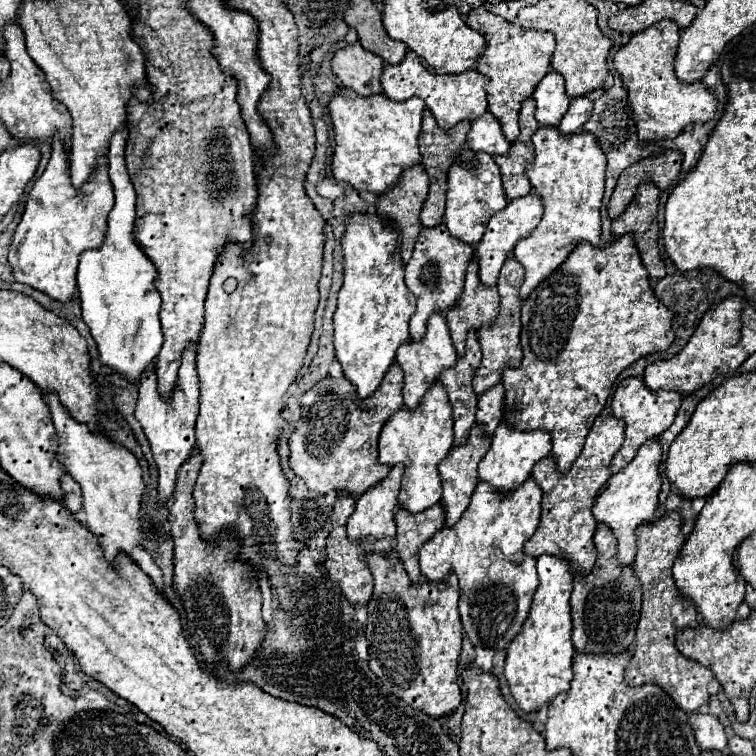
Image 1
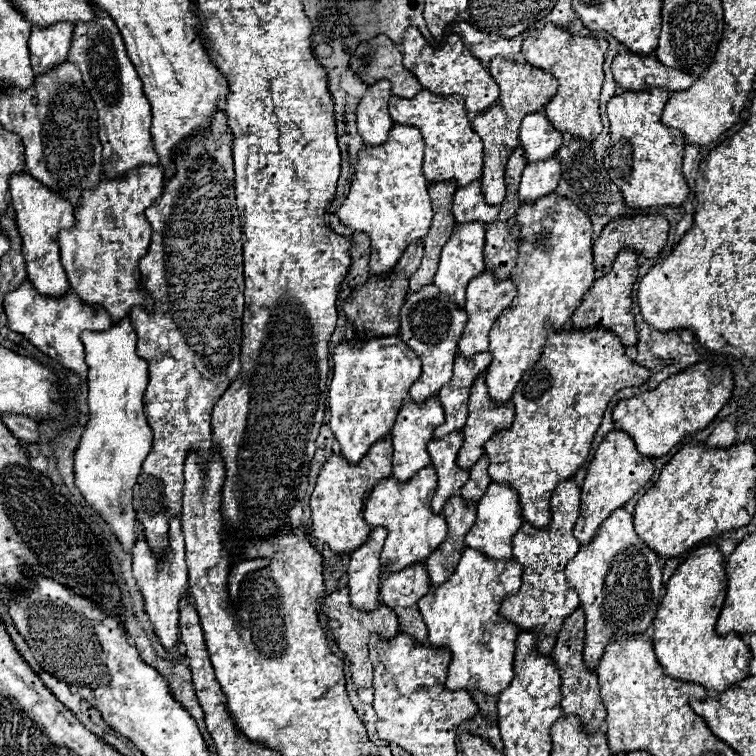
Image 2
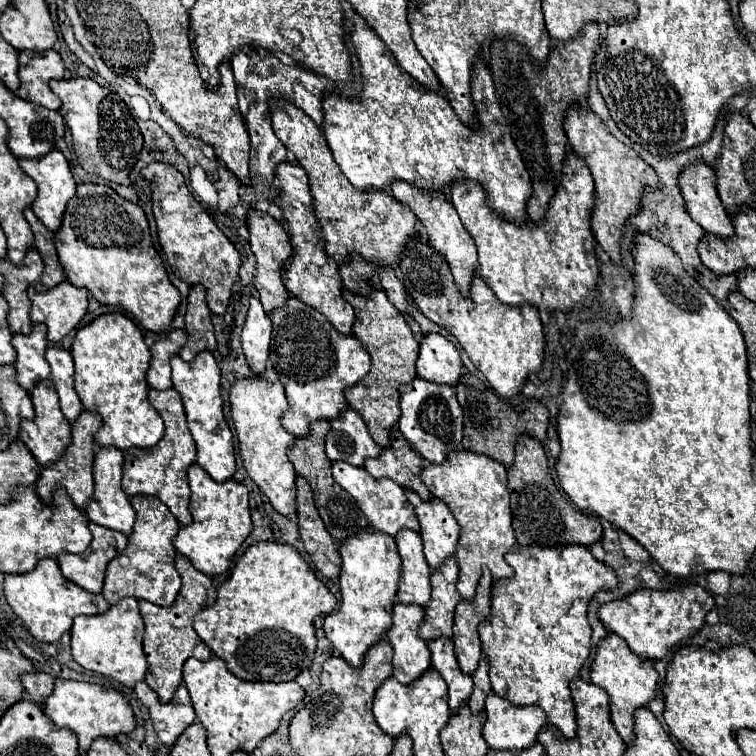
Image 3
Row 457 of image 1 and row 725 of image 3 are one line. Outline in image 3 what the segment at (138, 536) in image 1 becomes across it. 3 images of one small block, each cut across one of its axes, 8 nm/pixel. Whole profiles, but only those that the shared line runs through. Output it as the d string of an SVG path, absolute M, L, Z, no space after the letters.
M56 678L52 694L48 698L44 698L40 706L42 706L42 712L46 712L46 716L50 716L50 720L54 720L56 726L76 732L80 752L86 752L90 748L92 740L98 736L114 738L120 732L122 734L132 732L136 726L132 708L124 700L124 696L120 692L116 692L114 688L106 688L100 684Z

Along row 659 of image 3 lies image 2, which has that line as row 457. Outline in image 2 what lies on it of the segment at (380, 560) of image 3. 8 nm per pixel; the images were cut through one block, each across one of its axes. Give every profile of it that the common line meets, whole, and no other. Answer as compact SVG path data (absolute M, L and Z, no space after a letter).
M400 336L370 338L364 342L350 340L334 350L334 376L328 392L330 428L340 442L340 452L348 464L356 466L374 442L390 434L402 402L408 398L410 386L420 378L420 370L420 358L400 340Z

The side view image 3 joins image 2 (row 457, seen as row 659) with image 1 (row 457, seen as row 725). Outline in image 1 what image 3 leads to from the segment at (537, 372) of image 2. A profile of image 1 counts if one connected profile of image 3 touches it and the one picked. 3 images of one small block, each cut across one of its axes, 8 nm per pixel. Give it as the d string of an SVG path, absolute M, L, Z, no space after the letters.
M630 234L608 242L608 246L602 250L582 242L582 246L576 246L568 260L522 304L520 338L524 358L518 370L510 368L502 374L502 384L506 390L502 424L518 432L548 432L552 438L552 458L556 460L556 470L566 474L580 456L588 430L592 428L600 410L606 406L618 374L636 360L662 352L672 344L674 332L670 328L670 320L672 314L650 290L648 272L642 266L638 248L634 246Z

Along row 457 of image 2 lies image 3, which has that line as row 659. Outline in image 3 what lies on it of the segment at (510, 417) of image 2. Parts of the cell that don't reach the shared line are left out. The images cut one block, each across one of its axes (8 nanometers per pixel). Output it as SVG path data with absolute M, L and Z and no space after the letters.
M484 570L478 588L476 598L472 602L460 600L456 606L456 618L454 618L454 648L456 658L460 664L460 670L470 676L482 658L482 644L478 636L478 626L490 618L490 590L492 590L492 576L488 570Z

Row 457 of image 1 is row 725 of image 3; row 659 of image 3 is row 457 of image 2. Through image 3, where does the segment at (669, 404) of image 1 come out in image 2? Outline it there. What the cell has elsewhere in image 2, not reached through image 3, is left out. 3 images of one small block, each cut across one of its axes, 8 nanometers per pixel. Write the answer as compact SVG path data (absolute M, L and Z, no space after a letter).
M612 430L606 434L604 442L598 446L598 452L588 468L584 486L582 486L582 506L580 516L574 526L574 536L580 542L580 546L586 546L596 536L602 522L618 508L622 508L654 474L654 464L650 458L638 456L634 450L634 444L630 442L628 434L622 434L620 430Z

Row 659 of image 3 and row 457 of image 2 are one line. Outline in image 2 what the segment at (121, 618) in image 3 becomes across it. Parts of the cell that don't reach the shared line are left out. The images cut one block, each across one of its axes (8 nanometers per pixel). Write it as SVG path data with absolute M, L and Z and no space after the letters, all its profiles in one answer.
M124 318L120 324L114 324L106 332L84 332L82 342L86 348L88 364L88 410L90 420L84 426L80 444L74 454L74 482L82 492L84 500L92 510L102 516L110 526L112 534L118 538L126 552L132 552L132 546L138 540L136 534L136 514L132 508L132 486L140 474L140 466L146 460L146 452L152 446L152 430L144 418L144 390L148 386L148 364L136 356L136 332L130 324L130 318Z

